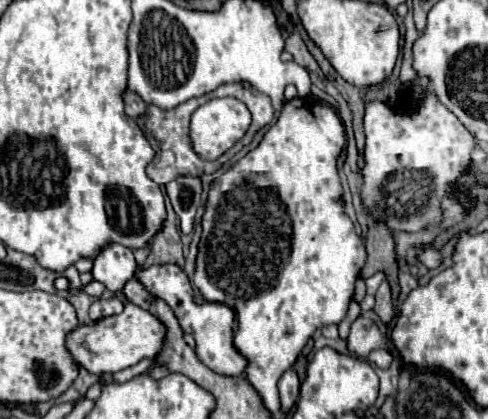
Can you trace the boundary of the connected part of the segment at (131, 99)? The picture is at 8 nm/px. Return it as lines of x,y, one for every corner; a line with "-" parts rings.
126,90
126,92
122,94
122,98
124,98
124,104
126,104
126,114
128,114
130,118
136,118
136,116
140,116
140,114
146,110
144,100
142,100
136,92

